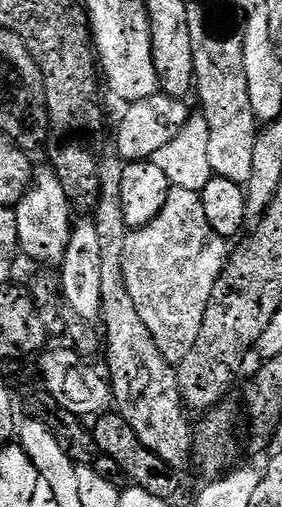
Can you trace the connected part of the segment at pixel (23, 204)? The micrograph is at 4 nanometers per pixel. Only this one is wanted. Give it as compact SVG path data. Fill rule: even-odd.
M45 170L33 177L33 187L27 191L26 197L16 205L16 230L18 231L18 247L23 257L39 260L42 266L58 266L66 257L70 245L72 231L72 209L70 200L64 194L64 186L56 178L52 170Z

